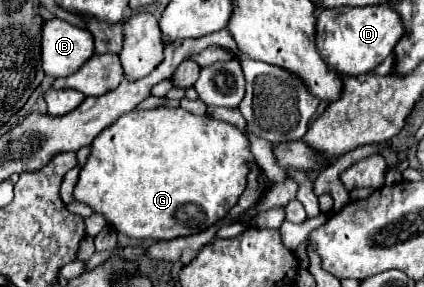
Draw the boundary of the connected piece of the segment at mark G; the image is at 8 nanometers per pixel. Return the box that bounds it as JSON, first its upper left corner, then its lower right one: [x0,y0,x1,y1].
[74,107,254,239]

